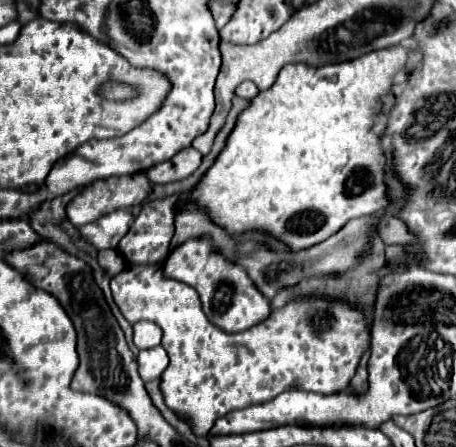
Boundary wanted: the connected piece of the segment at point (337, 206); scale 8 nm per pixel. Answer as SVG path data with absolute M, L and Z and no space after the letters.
M393 46L367 52L355 60L309 68L307 64L287 64L275 84L259 92L247 110L241 112L225 150L217 156L213 168L203 176L197 190L189 196L169 196L143 206L141 214L119 242L117 250L133 264L163 264L175 232L175 208L187 200L201 204L217 224L229 232L265 230L291 248L309 248L335 234L347 220L365 216L389 206L387 186L383 182L385 154L381 136L373 132L373 118L383 106L383 98L393 92L395 74L409 74L409 48Z

